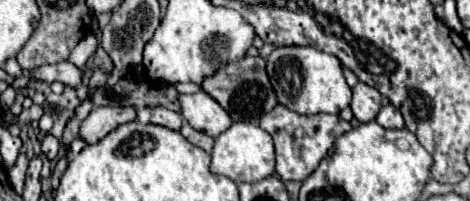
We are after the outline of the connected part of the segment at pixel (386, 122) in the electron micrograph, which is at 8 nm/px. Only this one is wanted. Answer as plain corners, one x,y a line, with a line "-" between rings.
386,102
378,116
376,116
376,122
384,128
404,128
404,120
402,120
402,114
398,108
394,108
390,102

